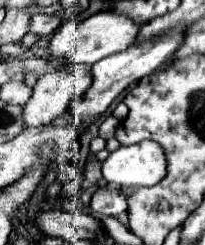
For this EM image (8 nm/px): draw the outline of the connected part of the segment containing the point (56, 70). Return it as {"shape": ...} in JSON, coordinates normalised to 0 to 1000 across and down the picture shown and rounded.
{"shape":[[[229,241],[249,257],[249,282],[180,322],[171,355],[161,355],[161,388],[141,404],[141,420],[112,445],[112,486],[132,518],[190,518],[190,510],[229,510],[249,502],[249,486],[278,486],[288,469],[307,469],[337,437],[337,420],[356,412],[356,388],[395,388],[395,371],[415,371],[415,355],[434,355],[434,339],[454,331],[454,298],[444,298],[444,265],[385,257],[298,257],[298,241]]]}

